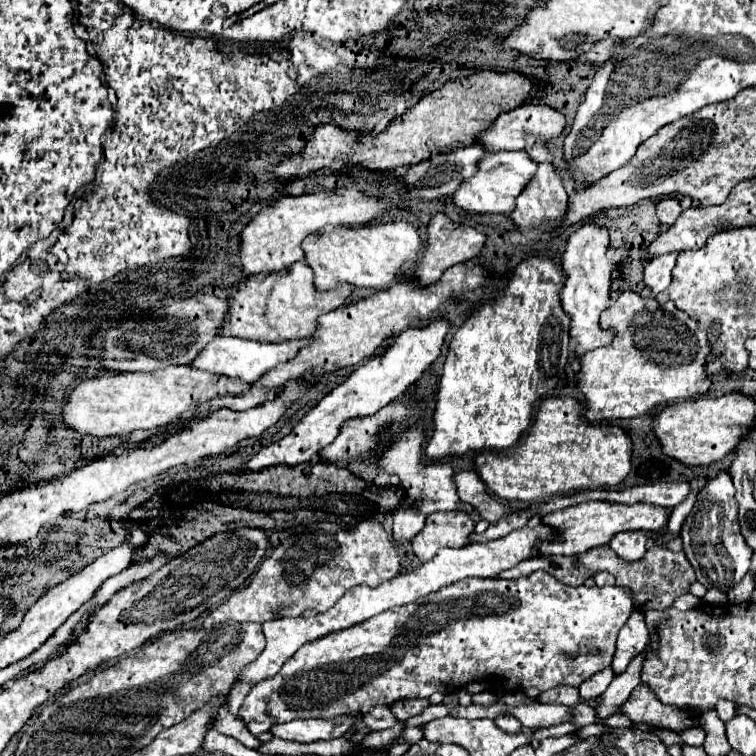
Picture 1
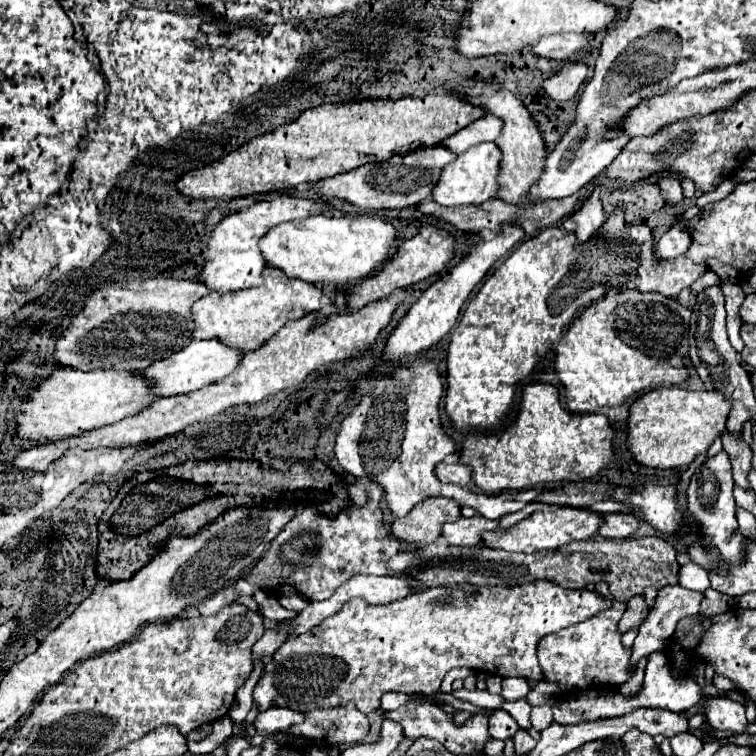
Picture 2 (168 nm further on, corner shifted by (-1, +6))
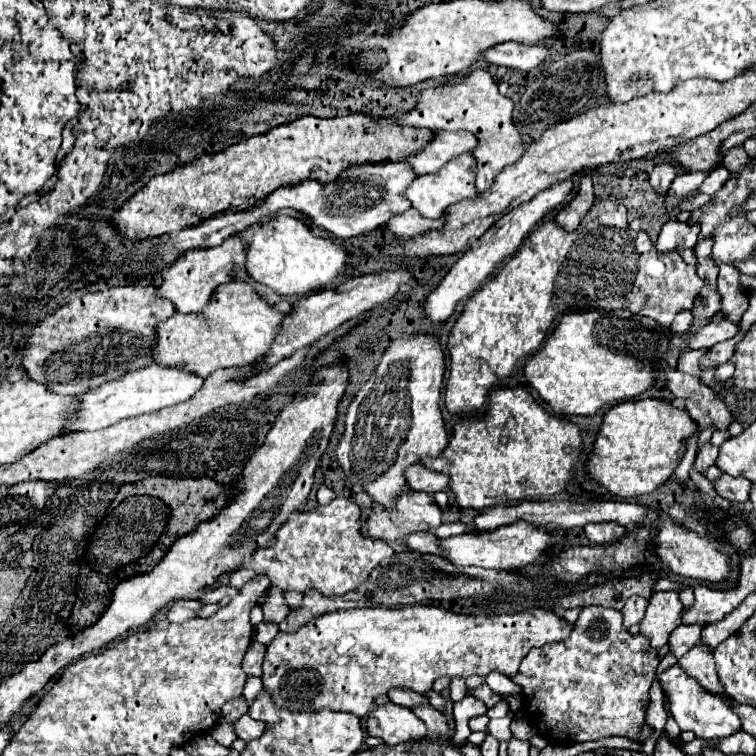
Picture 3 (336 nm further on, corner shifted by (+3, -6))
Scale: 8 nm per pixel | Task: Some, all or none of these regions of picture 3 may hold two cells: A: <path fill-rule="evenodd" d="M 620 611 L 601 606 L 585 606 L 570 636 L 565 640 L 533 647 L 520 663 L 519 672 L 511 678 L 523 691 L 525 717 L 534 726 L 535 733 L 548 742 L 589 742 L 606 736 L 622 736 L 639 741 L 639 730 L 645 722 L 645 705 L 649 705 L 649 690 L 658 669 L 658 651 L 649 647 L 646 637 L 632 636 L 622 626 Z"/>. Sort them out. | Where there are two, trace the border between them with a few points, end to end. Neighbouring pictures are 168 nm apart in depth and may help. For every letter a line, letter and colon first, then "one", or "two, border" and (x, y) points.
A: one

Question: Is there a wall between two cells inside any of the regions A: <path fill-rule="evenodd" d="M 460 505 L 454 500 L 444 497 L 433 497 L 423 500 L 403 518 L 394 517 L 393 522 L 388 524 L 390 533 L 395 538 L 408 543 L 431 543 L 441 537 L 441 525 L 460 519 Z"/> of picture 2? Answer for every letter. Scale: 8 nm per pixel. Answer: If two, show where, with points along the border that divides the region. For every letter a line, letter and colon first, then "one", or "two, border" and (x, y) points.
A: one

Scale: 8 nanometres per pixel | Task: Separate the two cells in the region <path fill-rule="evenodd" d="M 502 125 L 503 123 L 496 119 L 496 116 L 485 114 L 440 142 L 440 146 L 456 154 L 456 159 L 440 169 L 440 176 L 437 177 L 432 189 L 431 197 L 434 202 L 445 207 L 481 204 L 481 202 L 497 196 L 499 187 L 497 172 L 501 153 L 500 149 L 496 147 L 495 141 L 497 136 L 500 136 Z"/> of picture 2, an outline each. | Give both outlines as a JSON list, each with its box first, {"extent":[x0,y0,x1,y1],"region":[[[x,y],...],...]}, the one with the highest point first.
[{"extent":[439,114,503,154],"region":[[[485,114],[459,132],[445,138],[439,145],[446,148],[447,151],[453,152],[453,154],[461,154],[461,152],[468,151],[471,146],[496,141],[497,136],[500,136],[502,125],[503,123],[496,119],[496,116]]]},{"extent":[432,141,500,207],"region":[[[495,141],[471,146],[468,151],[457,154],[453,162],[445,164],[440,169],[440,176],[433,185],[432,199],[438,205],[445,207],[481,204],[485,200],[491,200],[498,192],[497,172],[500,160],[500,149],[496,147]]]}]

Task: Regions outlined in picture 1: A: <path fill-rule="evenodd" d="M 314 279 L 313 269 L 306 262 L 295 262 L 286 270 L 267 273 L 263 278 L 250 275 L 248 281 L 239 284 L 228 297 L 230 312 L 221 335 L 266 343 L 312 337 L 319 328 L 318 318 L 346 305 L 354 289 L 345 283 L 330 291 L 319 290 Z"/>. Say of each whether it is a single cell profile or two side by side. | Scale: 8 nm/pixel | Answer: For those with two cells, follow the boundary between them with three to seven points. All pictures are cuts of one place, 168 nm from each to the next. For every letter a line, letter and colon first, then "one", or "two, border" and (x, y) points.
A: one

